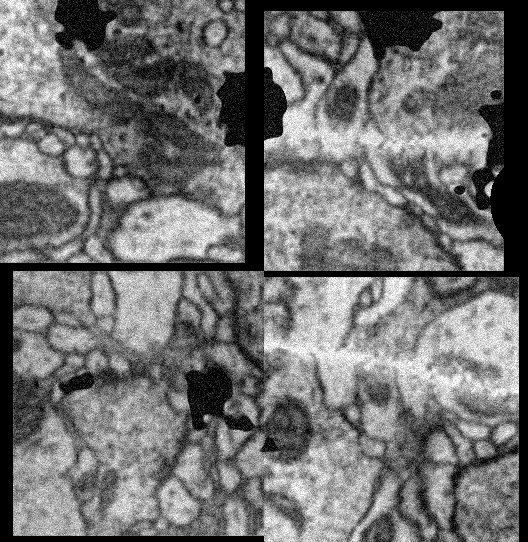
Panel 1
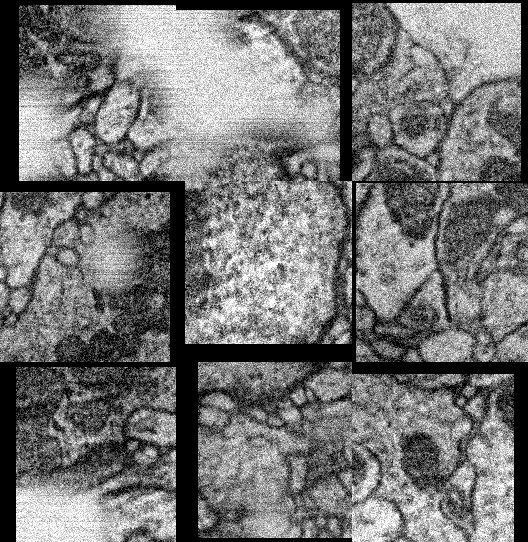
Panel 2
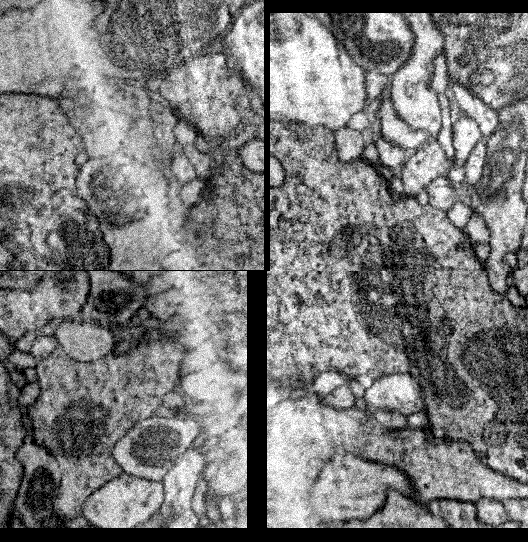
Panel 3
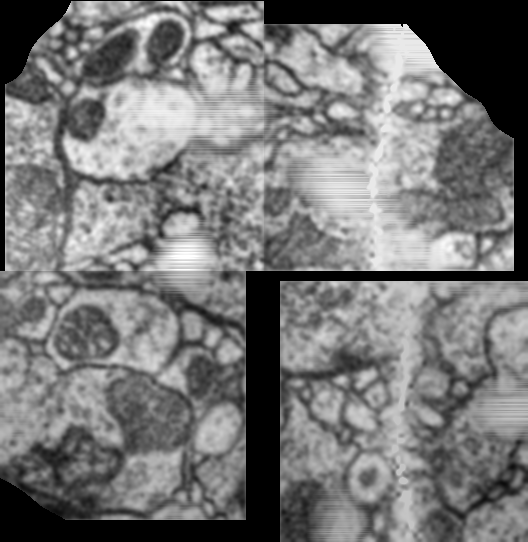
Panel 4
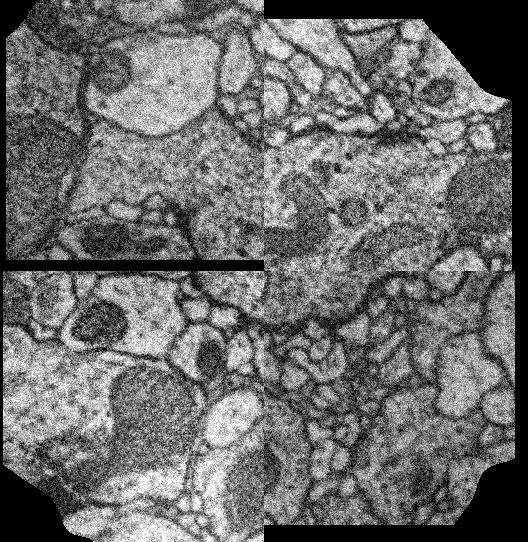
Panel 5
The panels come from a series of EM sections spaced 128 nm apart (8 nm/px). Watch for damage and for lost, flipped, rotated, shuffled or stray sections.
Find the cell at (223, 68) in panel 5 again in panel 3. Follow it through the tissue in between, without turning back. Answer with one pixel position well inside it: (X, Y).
(418, 104)

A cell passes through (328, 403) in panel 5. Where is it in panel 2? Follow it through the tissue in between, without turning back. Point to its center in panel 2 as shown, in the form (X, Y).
(329, 385)

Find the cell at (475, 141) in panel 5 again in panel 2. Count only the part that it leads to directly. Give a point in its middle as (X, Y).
(0, 292)

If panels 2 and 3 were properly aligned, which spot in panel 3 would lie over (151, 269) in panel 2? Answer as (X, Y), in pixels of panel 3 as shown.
(372, 262)

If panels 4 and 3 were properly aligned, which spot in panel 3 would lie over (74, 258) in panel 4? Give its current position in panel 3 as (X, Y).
(166, 88)

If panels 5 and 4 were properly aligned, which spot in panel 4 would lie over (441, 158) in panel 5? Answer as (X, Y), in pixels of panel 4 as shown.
(424, 127)

